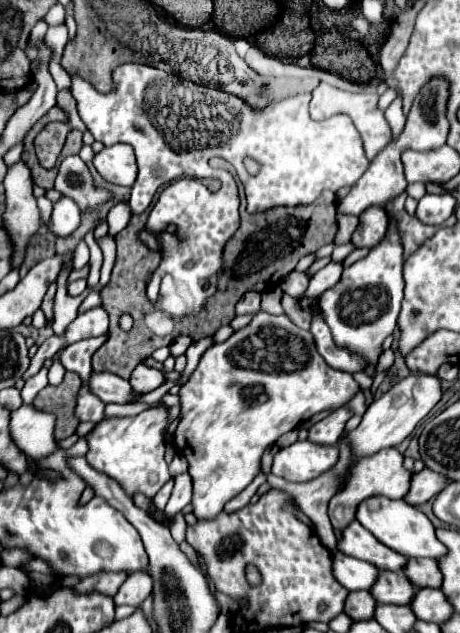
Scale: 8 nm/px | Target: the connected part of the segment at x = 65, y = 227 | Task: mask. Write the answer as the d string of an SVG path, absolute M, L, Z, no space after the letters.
M62 197L62 201L58 201L58 203L54 205L50 231L52 231L54 235L66 237L66 235L70 235L78 225L80 225L80 209L78 209L78 205L76 205L74 201L70 201L70 197Z

